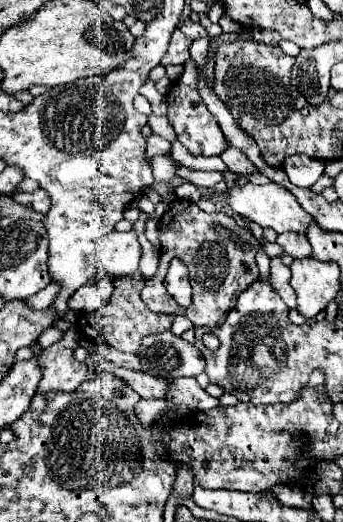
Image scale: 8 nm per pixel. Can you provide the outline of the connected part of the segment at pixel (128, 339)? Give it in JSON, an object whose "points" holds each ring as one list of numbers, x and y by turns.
{"points":[[135,273,135,275,125,275,119,277,115,283,121,283,121,287,115,287,115,293,111,295,111,301,89,315,83,315,79,321,79,329,83,331,85,337,97,341,97,343,105,343,111,345,119,351,125,353,137,353,141,339,145,335,159,333,171,327,171,315,163,315,163,313,153,313,147,309,147,305,141,301,141,289,143,289,143,275]]}

